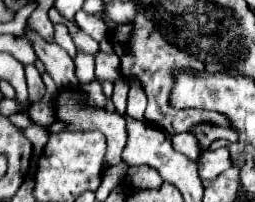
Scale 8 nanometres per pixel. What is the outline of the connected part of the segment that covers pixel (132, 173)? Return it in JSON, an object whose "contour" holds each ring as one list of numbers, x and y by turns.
{"contour":[[139,166,139,168,129,168,125,174,127,182,131,186,159,186,163,180,157,170,151,166]]}

